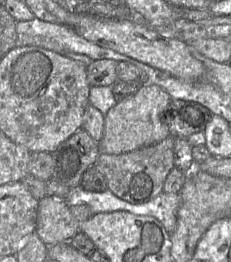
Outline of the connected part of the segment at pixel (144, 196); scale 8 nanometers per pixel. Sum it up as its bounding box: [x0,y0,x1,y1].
[95,137,175,204]

